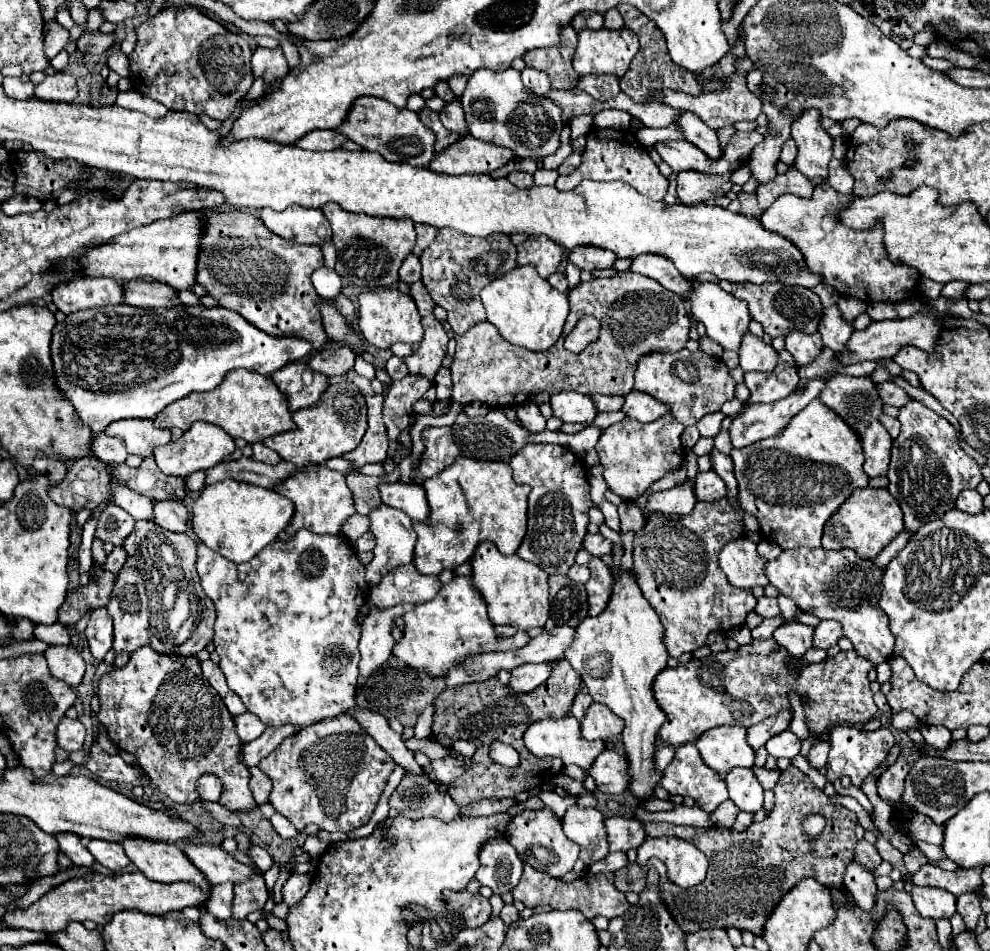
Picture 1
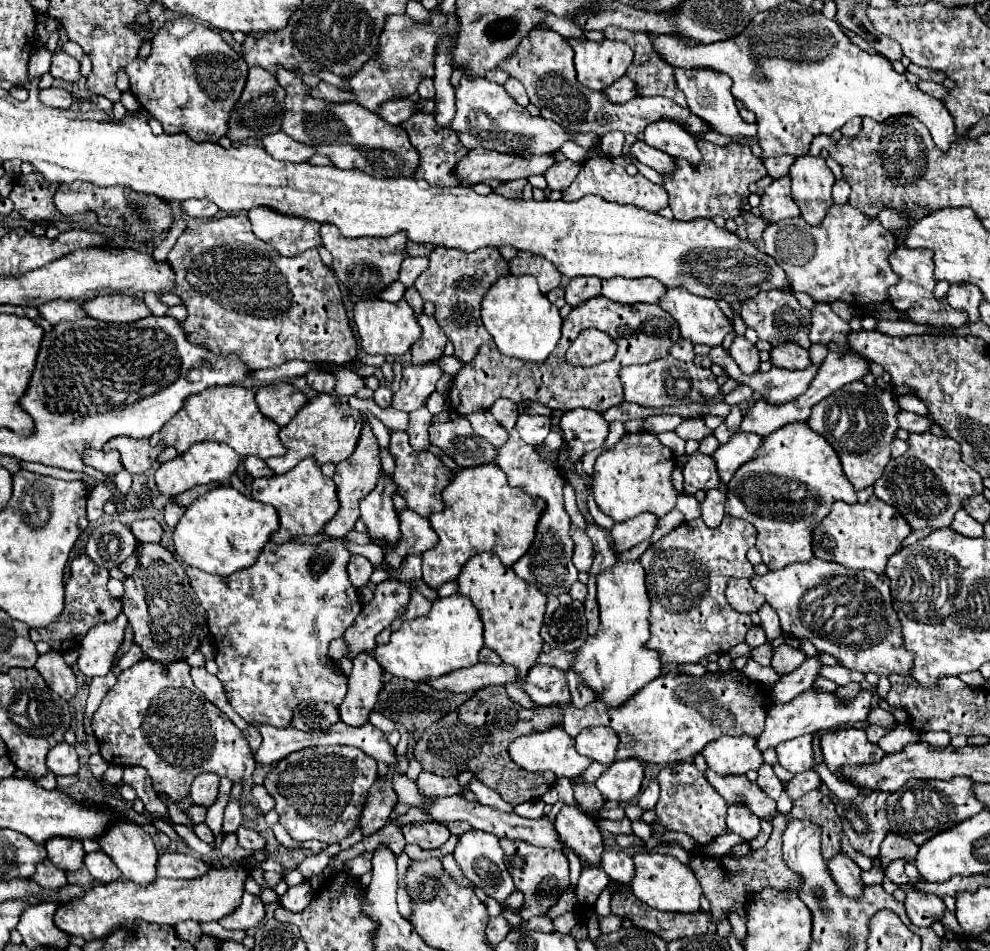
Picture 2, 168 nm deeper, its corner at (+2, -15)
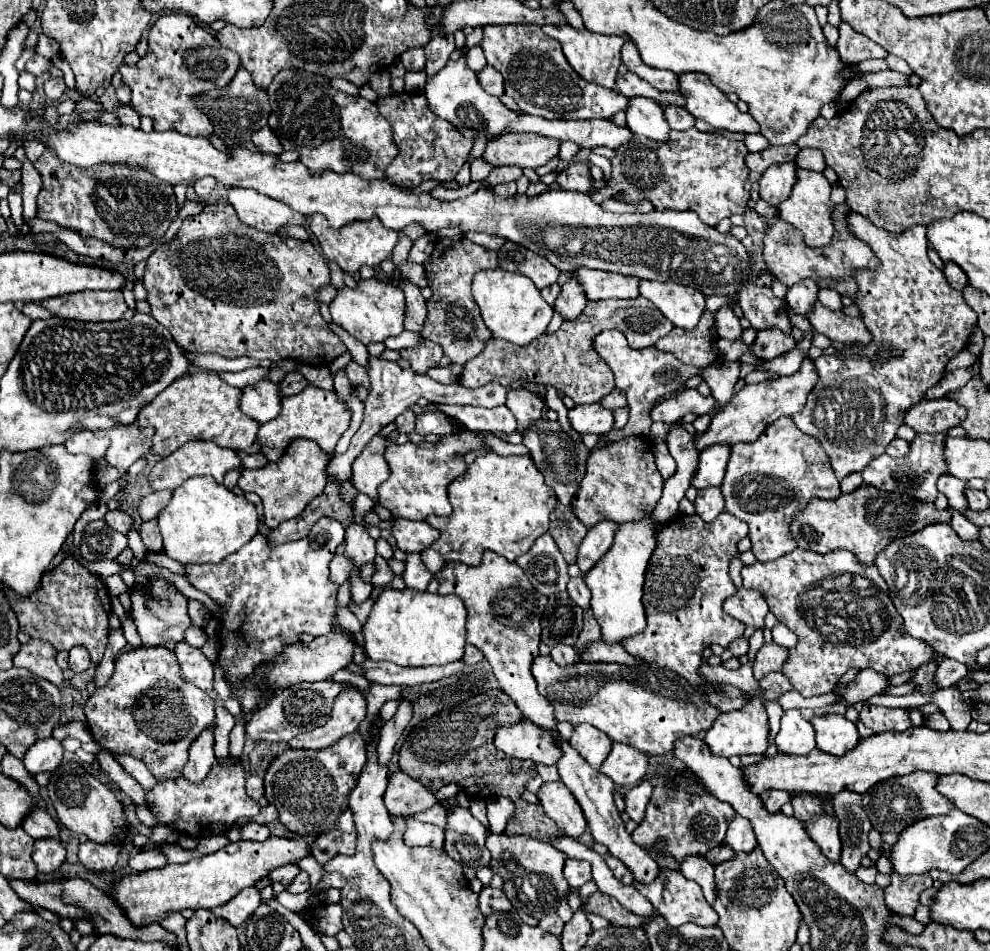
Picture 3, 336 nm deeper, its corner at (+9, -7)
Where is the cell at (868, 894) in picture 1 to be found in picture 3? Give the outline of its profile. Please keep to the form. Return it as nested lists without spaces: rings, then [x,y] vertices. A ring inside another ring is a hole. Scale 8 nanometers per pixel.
[[[827,813],[813,815],[809,821],[805,821],[807,835],[819,845],[821,853],[835,863],[839,861],[839,847],[841,847],[837,827],[839,827],[839,819]]]

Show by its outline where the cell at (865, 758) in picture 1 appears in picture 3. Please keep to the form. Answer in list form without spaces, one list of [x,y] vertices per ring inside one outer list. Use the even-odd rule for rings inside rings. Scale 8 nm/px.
[[[829,713],[823,717],[813,717],[811,725],[817,733],[817,749],[831,753],[831,755],[843,755],[855,743],[859,741],[859,733],[853,721],[845,719],[839,713]]]

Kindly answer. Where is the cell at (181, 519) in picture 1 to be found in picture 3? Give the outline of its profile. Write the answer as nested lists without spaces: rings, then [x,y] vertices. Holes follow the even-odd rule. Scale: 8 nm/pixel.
[[[107,511],[103,519],[111,529],[115,529],[119,533],[127,533],[129,527],[133,525],[133,519],[125,511]]]

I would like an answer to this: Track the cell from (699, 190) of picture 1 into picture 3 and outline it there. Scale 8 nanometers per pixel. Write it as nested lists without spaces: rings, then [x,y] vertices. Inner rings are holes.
[[[695,127],[687,131],[671,131],[667,141],[651,141],[645,135],[633,133],[629,143],[615,149],[615,157],[611,157],[611,179],[607,185],[591,191],[589,197],[595,203],[607,199],[639,203],[647,199],[659,211],[695,211],[705,225],[717,227],[721,219],[735,213],[743,215],[747,211],[749,193],[745,191],[745,181],[749,169],[745,165],[745,155],[747,149],[743,141],[731,141],[715,133],[701,133]]]

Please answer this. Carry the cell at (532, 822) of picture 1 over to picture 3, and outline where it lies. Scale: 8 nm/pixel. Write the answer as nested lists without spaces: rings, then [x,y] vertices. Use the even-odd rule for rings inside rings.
[[[489,835],[487,849],[491,851],[491,871],[503,879],[503,891],[511,899],[519,913],[527,913],[535,919],[555,913],[561,899],[569,893],[569,883],[563,879],[565,855],[551,843],[539,843],[521,835]]]

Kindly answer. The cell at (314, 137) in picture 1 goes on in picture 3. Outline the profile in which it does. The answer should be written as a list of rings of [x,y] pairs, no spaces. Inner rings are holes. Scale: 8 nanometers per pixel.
[[[263,127],[259,131],[255,131],[255,135],[251,135],[251,141],[255,145],[257,151],[261,153],[273,153],[273,155],[279,155],[283,151],[279,139],[275,137],[275,133],[271,133],[269,127]]]

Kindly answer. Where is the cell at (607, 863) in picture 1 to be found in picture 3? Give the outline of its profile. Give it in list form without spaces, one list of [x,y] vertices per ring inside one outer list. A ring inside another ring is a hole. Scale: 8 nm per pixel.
[[[567,859],[563,867],[565,879],[571,887],[581,887],[591,879],[591,863],[579,861],[579,859]]]

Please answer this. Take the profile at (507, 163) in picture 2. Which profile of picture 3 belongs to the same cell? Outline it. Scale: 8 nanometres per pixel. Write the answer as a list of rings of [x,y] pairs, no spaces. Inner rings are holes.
[[[505,133],[495,141],[487,143],[483,159],[491,165],[517,165],[539,167],[559,155],[559,141],[537,133]]]

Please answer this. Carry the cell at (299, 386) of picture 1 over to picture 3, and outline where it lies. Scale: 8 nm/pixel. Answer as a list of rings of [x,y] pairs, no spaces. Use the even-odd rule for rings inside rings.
[[[263,379],[263,381],[243,389],[239,409],[247,417],[251,417],[263,425],[279,415],[279,403],[281,403],[279,385]]]

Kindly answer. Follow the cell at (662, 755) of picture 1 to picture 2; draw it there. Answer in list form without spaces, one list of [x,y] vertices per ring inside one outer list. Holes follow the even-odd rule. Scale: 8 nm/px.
[[[652,779],[652,781],[648,783],[648,787],[642,791],[638,805],[640,805],[644,811],[654,809],[654,807],[656,807],[656,803],[658,803],[658,793],[660,793],[660,785],[658,785],[658,781],[656,781],[656,779]]]

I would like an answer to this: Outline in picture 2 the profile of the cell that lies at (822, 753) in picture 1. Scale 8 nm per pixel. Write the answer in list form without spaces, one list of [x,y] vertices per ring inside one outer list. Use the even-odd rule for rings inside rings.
[[[812,769],[812,771],[804,771],[804,773],[798,773],[794,775],[794,779],[790,783],[786,783],[786,791],[790,795],[790,799],[798,799],[802,797],[804,793],[816,789],[820,785],[820,775]]]

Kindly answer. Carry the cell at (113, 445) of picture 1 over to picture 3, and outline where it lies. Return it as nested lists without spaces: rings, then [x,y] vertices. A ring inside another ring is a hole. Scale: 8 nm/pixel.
[[[81,429],[81,431],[75,431],[67,439],[65,447],[67,447],[69,453],[85,453],[85,455],[91,455],[95,459],[101,459],[101,457],[105,457],[105,451],[109,447],[109,439],[97,437],[89,429]]]

